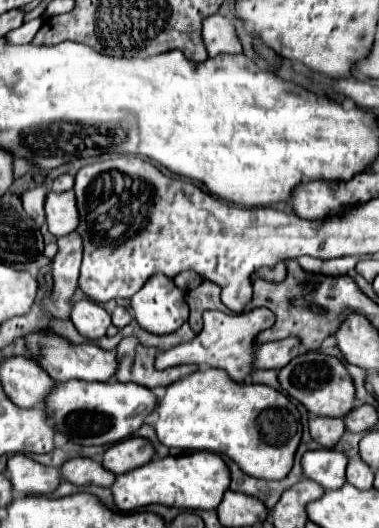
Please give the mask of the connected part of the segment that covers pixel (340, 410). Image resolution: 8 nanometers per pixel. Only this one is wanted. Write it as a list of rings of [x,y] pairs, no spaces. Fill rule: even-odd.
[[[308,351],[308,353],[294,357],[286,367],[278,371],[278,383],[282,391],[286,391],[296,401],[300,401],[312,415],[344,417],[356,405],[352,379],[346,373],[340,359],[318,353],[318,351]]]

